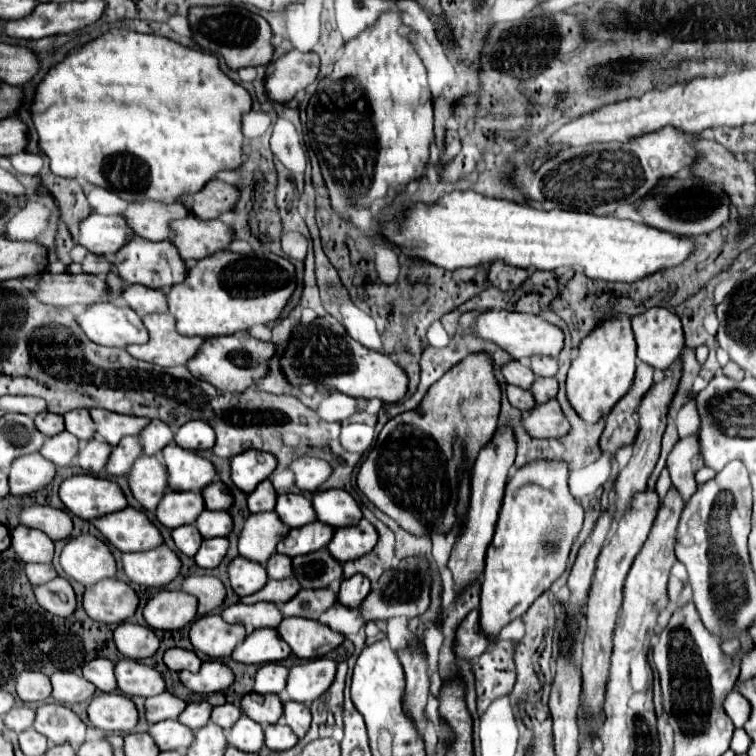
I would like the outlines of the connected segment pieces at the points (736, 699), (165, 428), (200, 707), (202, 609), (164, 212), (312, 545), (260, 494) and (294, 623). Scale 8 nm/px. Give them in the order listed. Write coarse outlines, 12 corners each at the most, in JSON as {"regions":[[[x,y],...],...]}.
{"regions":[[[737,690],[729,692],[723,708],[737,728],[749,720],[751,706]],[[163,420],[139,434],[143,452],[159,454],[171,440],[173,430]],[[193,702],[179,722],[199,730],[209,722],[213,706]],[[189,576],[183,590],[197,596],[199,616],[225,600],[217,576]],[[131,202],[123,216],[137,236],[167,240],[181,202]],[[311,522],[293,528],[277,552],[301,556],[329,544],[333,528]],[[263,480],[247,498],[251,512],[275,508],[277,492]],[[283,618],[277,630],[293,654],[323,656],[343,634],[309,618]]]}

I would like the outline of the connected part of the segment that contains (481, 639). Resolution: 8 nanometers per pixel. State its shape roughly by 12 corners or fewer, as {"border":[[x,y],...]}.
{"border":[[479,610],[457,628],[455,654],[473,660],[491,640],[479,628]]}

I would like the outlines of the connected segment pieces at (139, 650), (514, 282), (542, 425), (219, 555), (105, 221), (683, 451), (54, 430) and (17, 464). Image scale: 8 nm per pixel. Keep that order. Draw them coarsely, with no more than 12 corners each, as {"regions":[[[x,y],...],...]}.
{"regions":[[[123,622],[115,646],[143,660],[157,652],[159,638],[147,626]],[[491,264],[489,282],[513,290],[529,270],[509,264]],[[557,400],[523,416],[533,438],[561,438],[571,428]],[[203,540],[195,562],[213,570],[223,562],[229,540]],[[91,214],[77,244],[113,258],[131,238],[121,216]],[[681,438],[667,458],[673,486],[683,500],[697,488],[703,468],[699,438]],[[37,414],[35,426],[45,436],[65,430],[63,416]],[[41,454],[11,464],[11,494],[45,488],[55,478],[55,464]]]}

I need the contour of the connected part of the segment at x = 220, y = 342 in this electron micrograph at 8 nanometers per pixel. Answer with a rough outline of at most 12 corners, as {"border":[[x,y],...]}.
{"border":[[247,332],[207,338],[195,378],[245,392],[267,376],[275,346]]}

